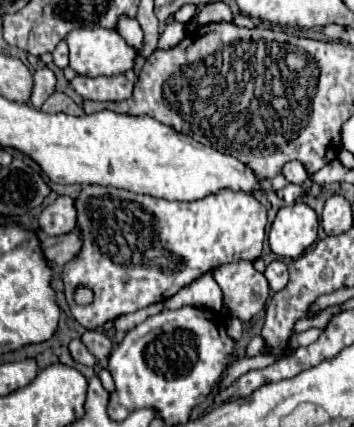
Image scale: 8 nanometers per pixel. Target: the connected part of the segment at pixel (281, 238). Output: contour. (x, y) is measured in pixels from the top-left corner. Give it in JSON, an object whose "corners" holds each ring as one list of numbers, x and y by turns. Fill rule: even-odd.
{"corners":[[303,202,283,206,269,230,271,250,281,258,299,258,317,240,317,214]]}

